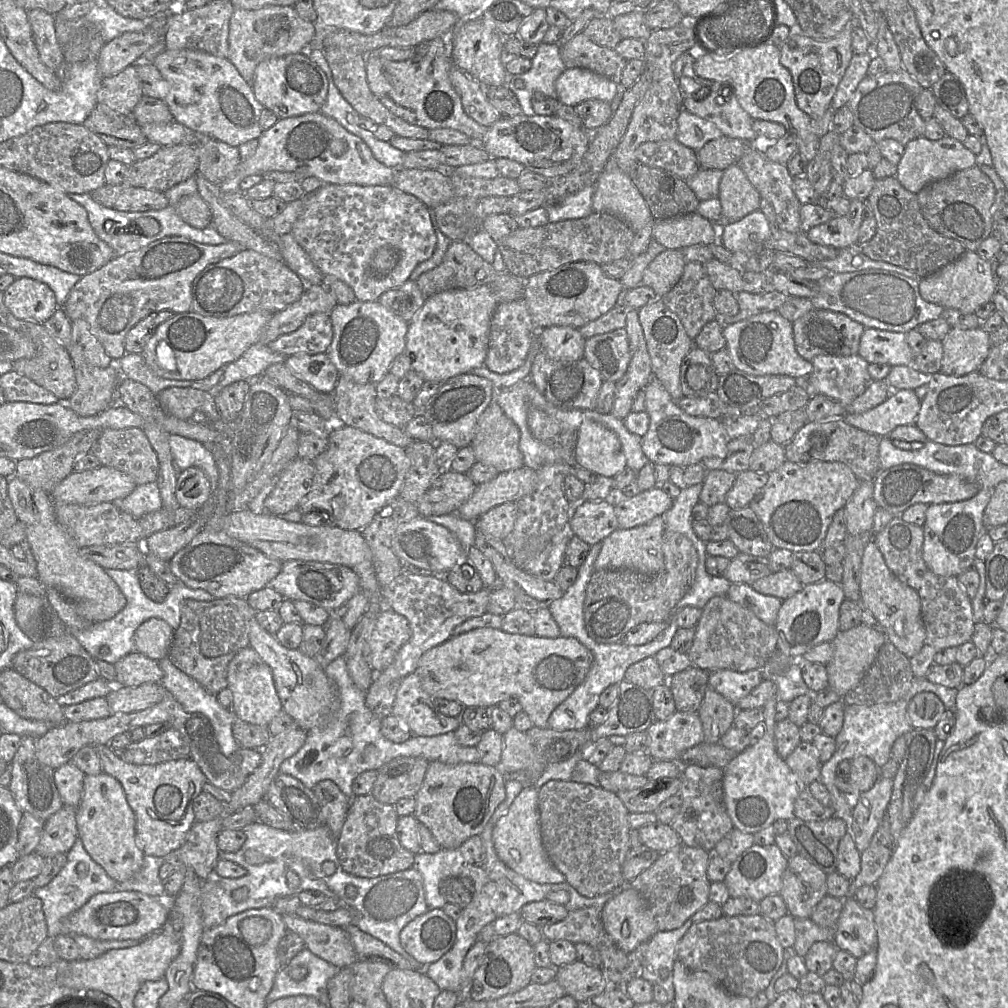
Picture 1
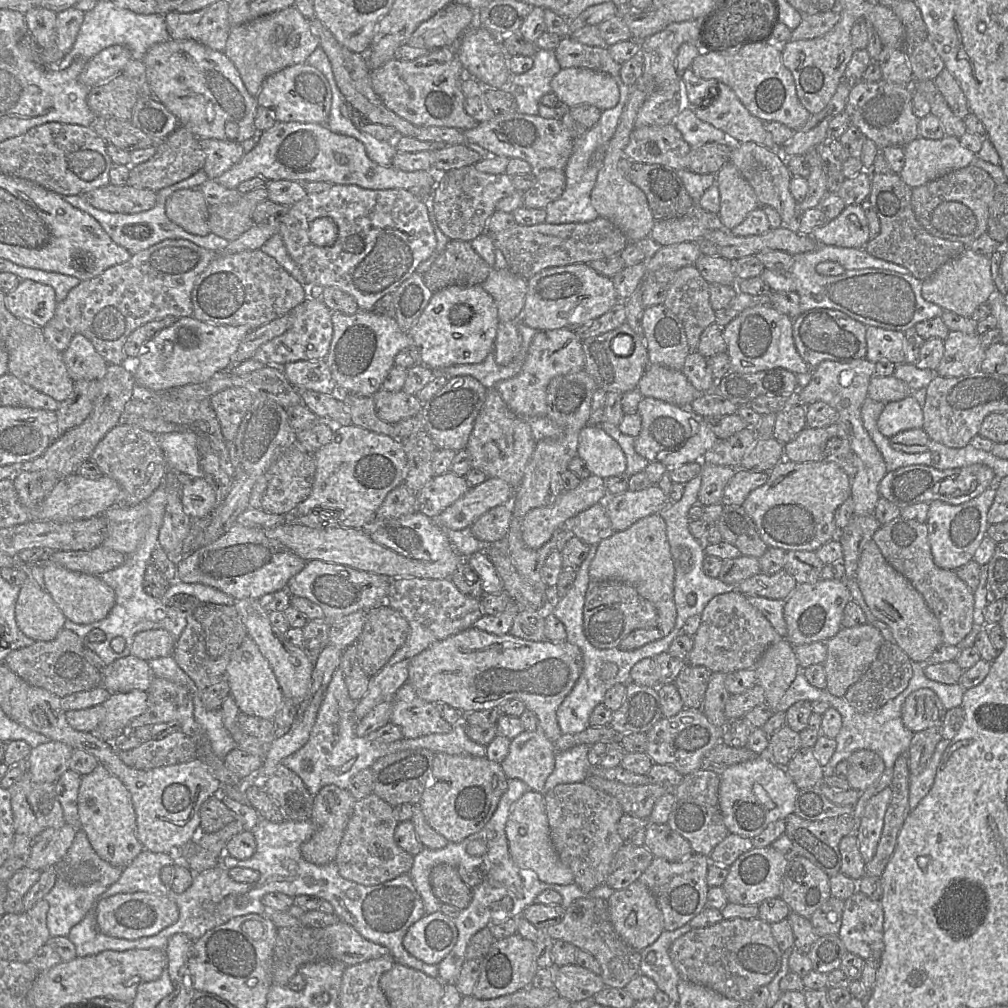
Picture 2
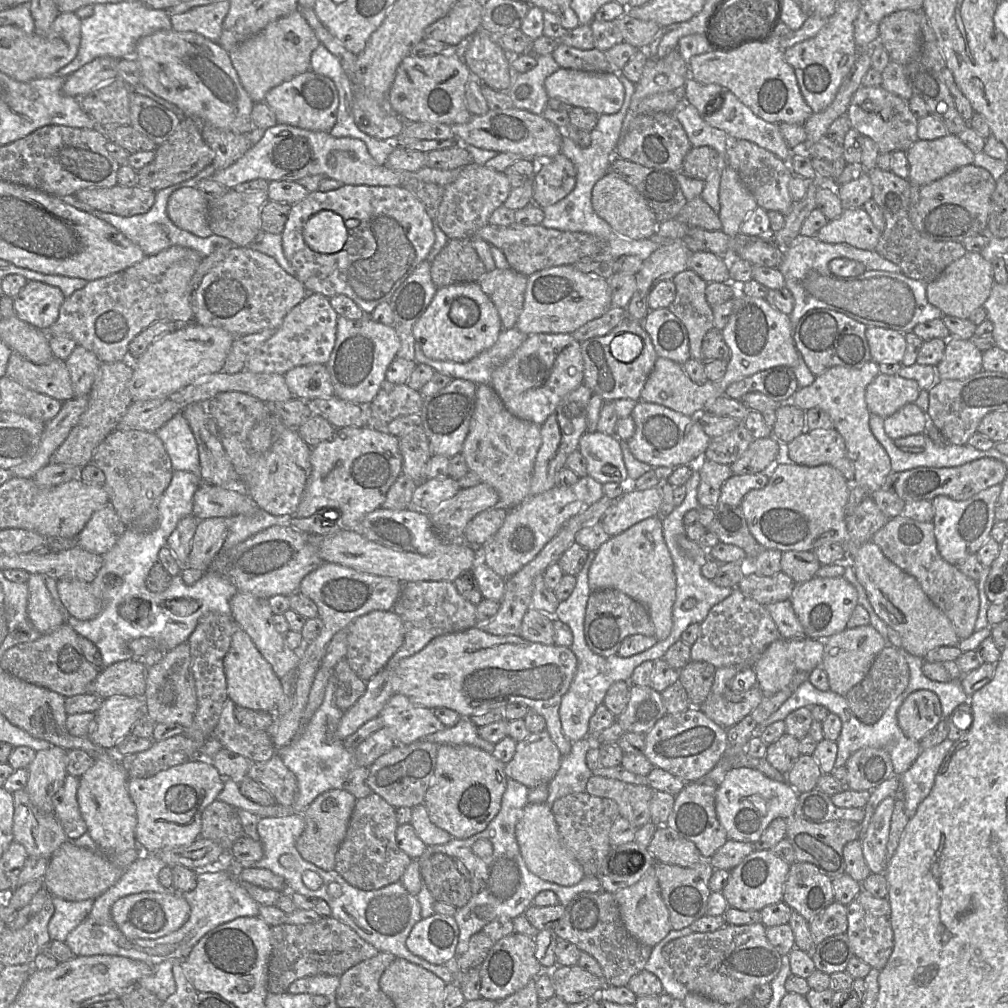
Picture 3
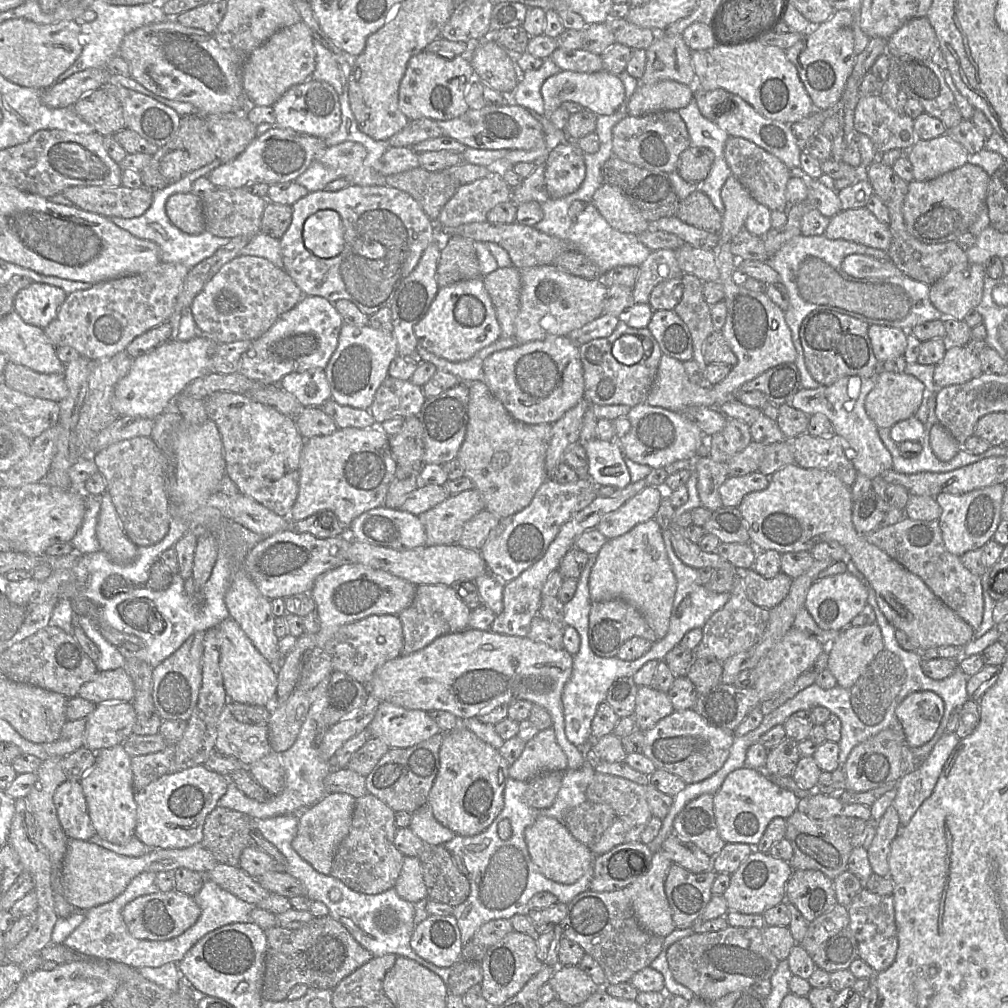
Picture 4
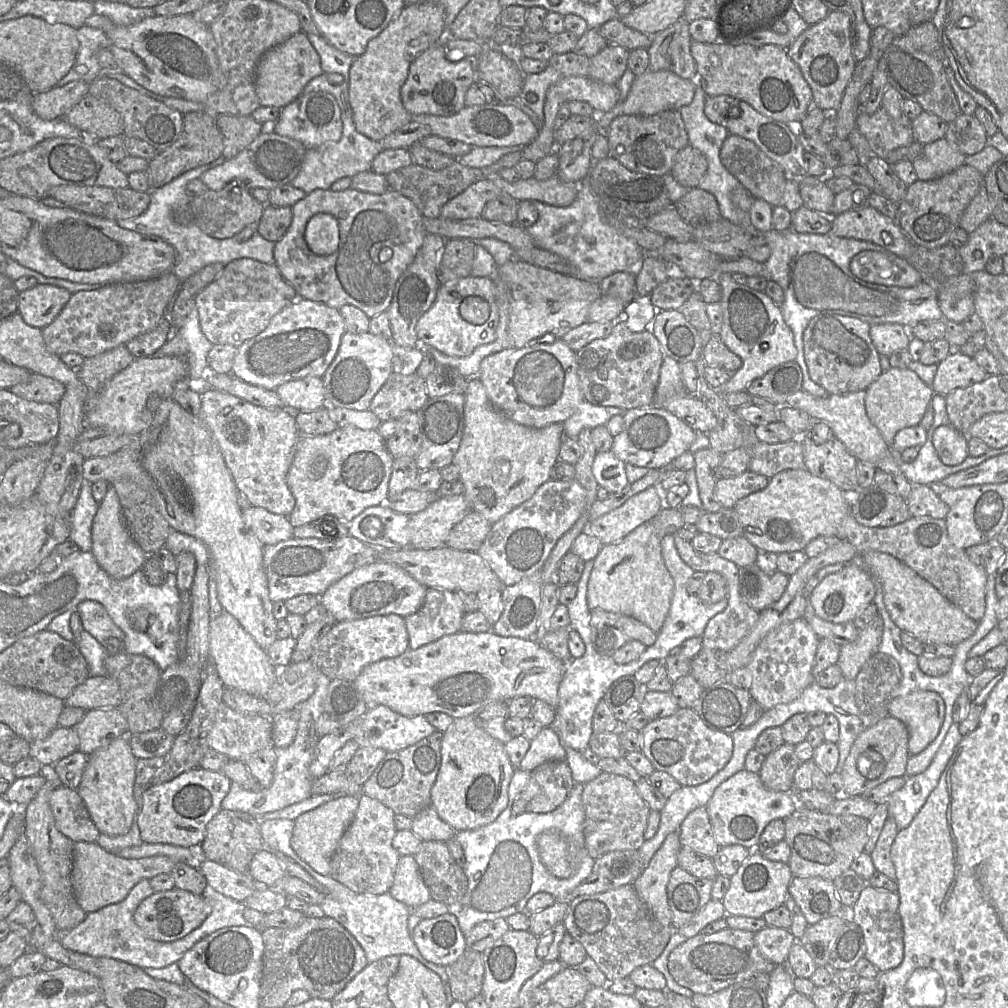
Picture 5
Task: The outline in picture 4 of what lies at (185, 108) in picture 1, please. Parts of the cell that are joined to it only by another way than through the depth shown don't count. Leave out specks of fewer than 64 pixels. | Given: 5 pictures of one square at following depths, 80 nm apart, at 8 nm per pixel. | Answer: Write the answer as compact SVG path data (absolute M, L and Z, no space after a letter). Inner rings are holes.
M175 18L145 25L123 38L118 55L128 63L131 77L156 95L190 103L201 115L236 112L241 76L214 36L203 30L186 27Z

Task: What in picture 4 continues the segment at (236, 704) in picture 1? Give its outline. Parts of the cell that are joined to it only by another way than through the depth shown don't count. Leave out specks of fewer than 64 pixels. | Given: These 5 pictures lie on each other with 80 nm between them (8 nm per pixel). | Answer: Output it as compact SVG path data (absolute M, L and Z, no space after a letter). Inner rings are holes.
M231 617L218 626L220 646L219 666L228 701L270 707L275 700L278 685L277 668L274 668L255 648L239 624Z

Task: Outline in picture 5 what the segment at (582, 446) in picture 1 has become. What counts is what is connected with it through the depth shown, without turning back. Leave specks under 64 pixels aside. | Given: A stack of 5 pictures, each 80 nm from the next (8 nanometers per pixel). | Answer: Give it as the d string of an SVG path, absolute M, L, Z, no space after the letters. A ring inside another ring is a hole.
M612 451L597 452L592 472L600 487L613 493L619 493L629 485L625 463L617 458Z

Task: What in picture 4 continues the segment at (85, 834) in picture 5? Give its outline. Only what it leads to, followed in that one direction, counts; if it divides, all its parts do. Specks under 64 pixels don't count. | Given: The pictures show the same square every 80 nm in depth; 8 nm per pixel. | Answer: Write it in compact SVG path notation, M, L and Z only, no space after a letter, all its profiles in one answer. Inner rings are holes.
M65 780L53 795L59 823L69 839L88 841L96 834L80 782Z

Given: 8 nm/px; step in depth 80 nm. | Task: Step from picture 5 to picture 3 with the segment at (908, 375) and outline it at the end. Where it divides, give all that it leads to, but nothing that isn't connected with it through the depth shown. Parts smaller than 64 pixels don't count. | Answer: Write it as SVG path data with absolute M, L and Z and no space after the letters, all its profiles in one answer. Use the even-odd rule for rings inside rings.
M880 373L866 388L866 405L870 413L886 419L906 404L914 403L919 393L915 380Z

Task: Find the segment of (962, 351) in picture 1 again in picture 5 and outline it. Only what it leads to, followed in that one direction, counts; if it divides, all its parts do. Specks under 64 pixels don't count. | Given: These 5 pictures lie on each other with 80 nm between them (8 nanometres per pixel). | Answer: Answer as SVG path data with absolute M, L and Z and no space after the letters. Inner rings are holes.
M953 349L944 360L937 364L932 390L945 397L957 388L965 388L981 382L987 376L987 372L973 357Z

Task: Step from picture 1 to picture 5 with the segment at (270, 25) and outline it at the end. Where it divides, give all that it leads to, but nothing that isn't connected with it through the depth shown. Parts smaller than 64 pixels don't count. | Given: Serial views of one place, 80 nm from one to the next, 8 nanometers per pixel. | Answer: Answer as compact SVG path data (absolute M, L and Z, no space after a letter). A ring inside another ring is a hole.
M301 30L268 50L259 60L256 68L255 91L260 105L282 109L298 98L305 86L321 73L319 54L311 45L307 34Z

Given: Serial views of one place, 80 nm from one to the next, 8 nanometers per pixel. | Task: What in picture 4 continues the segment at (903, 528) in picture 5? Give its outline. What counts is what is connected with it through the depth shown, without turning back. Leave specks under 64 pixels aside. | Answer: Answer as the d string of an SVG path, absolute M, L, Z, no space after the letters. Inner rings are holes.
M905 517L895 524L862 535L868 542L919 576L943 603L975 630L978 629L984 613L981 576L969 571L961 562L960 556L947 550L938 520L913 520Z

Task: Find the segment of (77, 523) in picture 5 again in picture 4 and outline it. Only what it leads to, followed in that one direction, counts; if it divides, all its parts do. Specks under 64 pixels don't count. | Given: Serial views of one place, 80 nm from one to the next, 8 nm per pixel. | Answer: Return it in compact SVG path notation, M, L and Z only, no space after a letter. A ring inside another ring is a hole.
M86 493L86 510L82 524L71 540L76 552L79 554L89 554L101 551L100 544L96 536L96 524L100 511L99 497L88 496Z

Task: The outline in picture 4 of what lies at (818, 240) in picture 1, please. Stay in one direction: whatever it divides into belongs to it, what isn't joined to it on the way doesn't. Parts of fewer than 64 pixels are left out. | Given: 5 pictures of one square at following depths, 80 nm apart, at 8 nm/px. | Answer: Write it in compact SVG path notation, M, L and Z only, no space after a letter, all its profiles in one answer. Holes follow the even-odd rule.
M866 207L841 210L830 218L823 235L884 251L891 242L889 225L881 223Z

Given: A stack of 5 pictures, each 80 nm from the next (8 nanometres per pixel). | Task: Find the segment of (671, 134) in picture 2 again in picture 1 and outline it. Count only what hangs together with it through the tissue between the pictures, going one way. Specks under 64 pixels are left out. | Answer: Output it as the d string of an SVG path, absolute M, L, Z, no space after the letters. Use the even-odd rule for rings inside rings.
M677 139L644 142L637 148L636 157L641 164L662 168L683 180L700 170L695 151Z

